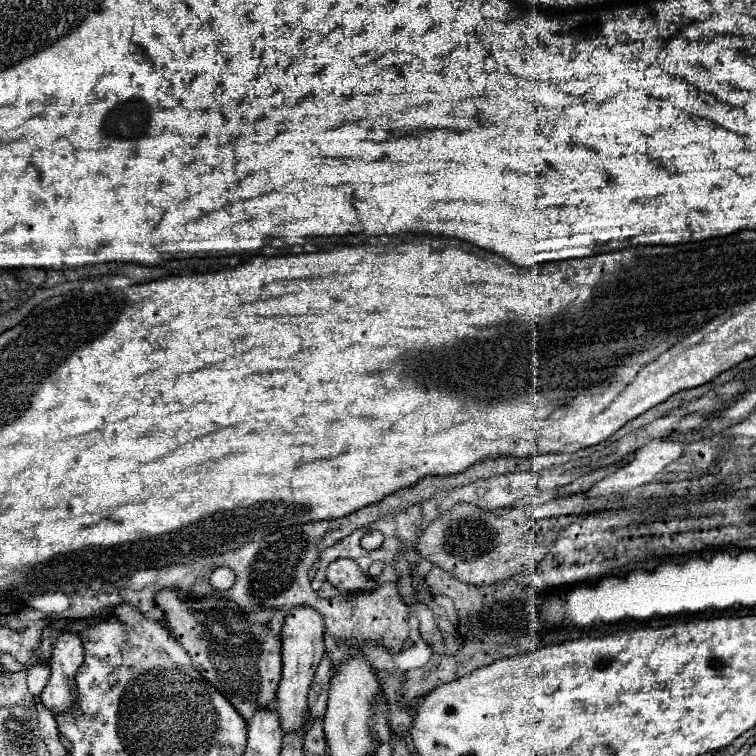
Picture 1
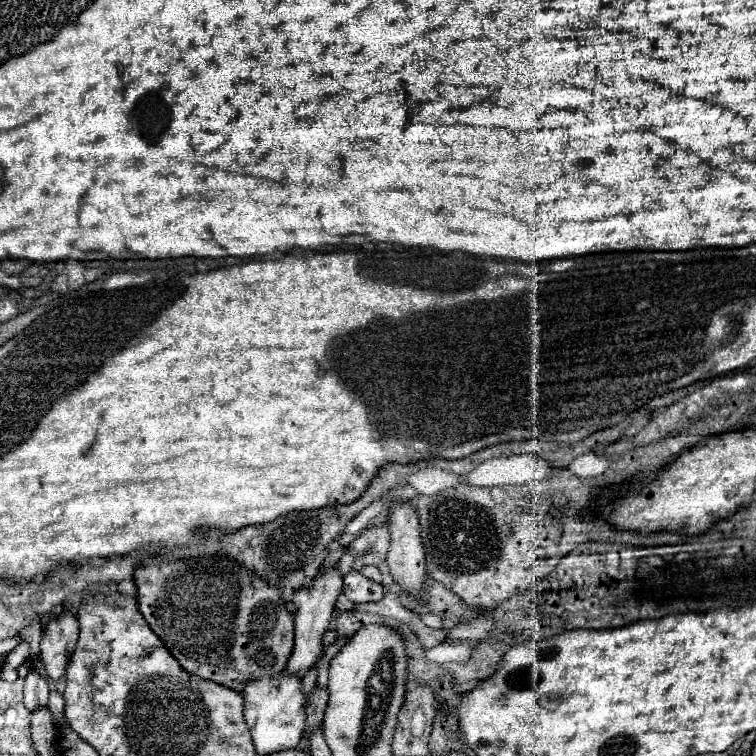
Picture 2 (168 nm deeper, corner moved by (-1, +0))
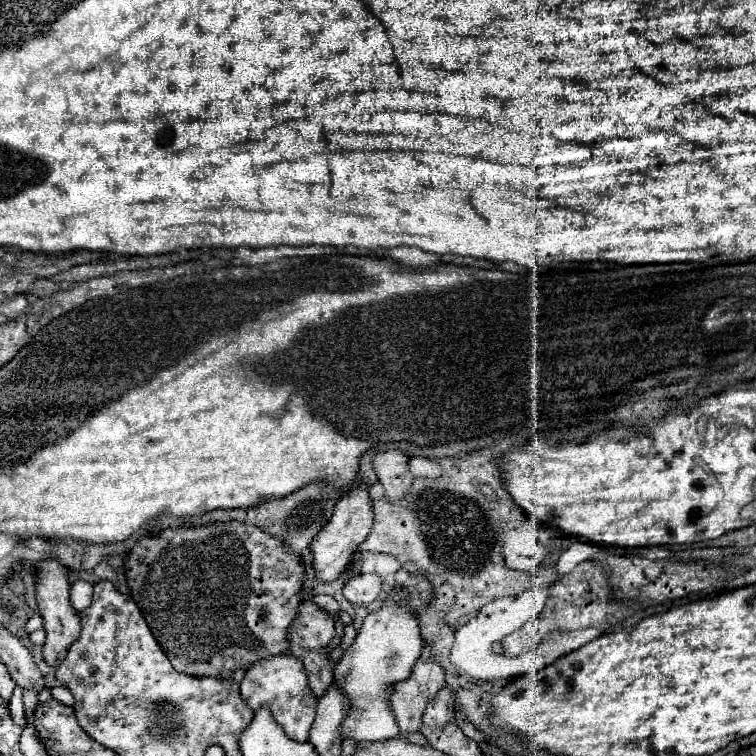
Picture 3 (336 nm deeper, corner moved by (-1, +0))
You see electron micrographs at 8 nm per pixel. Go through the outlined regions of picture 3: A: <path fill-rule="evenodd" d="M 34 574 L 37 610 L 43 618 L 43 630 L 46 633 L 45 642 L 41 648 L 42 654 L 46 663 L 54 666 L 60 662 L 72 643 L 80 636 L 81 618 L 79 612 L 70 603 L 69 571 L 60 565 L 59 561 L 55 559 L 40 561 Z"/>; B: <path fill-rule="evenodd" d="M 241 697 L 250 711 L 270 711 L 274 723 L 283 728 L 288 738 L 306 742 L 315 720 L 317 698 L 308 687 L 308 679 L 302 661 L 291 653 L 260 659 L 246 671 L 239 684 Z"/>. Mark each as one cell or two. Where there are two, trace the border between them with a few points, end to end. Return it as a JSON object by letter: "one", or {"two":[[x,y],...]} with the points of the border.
{"A":"one","B":"one"}

